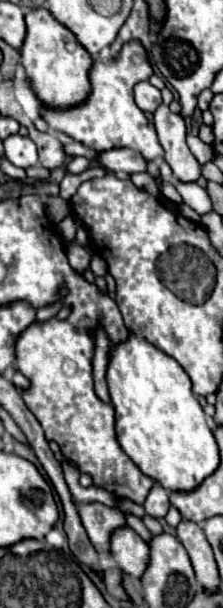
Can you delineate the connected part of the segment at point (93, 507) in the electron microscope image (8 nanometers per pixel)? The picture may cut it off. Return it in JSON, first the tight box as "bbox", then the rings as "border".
{"bbox":[78,503,126,555],"border":[[[78,503],[78,513],[90,541],[110,555],[108,541],[112,537],[112,529],[126,525],[126,517],[116,507],[106,507],[102,503]]]}

